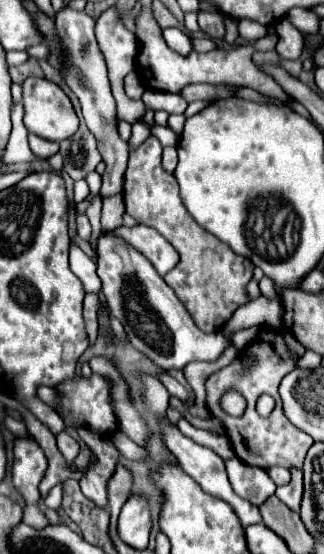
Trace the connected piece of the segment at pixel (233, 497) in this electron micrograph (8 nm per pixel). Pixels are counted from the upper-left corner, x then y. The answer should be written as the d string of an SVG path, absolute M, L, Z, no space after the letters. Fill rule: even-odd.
M160 422L160 428L162 428L162 432L164 432L166 446L168 446L170 452L180 460L182 470L184 470L188 476L192 476L192 478L202 486L204 492L208 492L208 494L212 494L212 496L216 496L216 498L226 500L226 502L234 508L234 512L238 514L242 526L250 526L250 524L258 524L258 522L262 522L262 514L260 514L260 510L258 510L254 504L242 500L242 498L232 490L232 486L230 486L230 482L228 482L226 468L224 468L224 460L222 460L216 452L212 452L212 450L206 448L206 446L200 446L200 444L192 442L190 438L186 438L186 436L184 436L174 424L170 424L170 422Z

